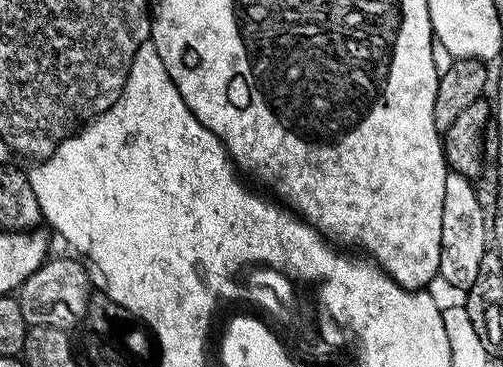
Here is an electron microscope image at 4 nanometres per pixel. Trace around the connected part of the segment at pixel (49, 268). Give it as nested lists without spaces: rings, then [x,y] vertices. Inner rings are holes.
[[[48,259],[47,263],[42,264],[18,288],[17,299],[21,306],[21,314],[25,314],[28,325],[40,324],[46,328],[71,330],[83,323],[83,315],[87,312],[87,304],[91,300],[93,289],[87,281],[87,272],[83,269],[84,261],[79,260]]]

